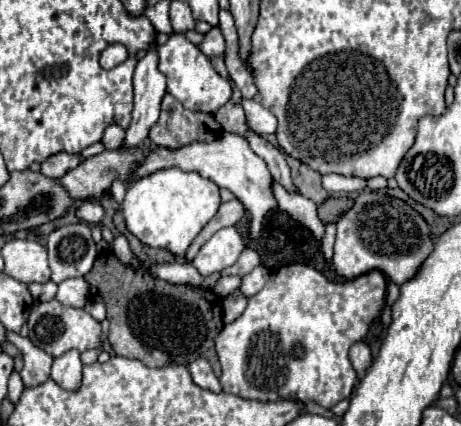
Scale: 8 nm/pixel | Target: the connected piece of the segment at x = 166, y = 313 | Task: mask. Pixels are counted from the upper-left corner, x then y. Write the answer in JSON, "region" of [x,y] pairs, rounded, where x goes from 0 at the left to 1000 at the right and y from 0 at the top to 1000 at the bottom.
{"region":[[[243,592],[217,596],[200,624],[200,638],[182,653],[195,667],[200,704],[221,704],[234,728],[234,803],[256,836],[295,840],[334,864],[408,854],[416,845],[421,789],[421,845],[434,836],[456,845],[464,873],[477,883],[464,793],[482,770],[482,709],[464,695],[464,685],[416,671],[377,671],[330,653],[317,629],[291,634],[265,620]]]}

